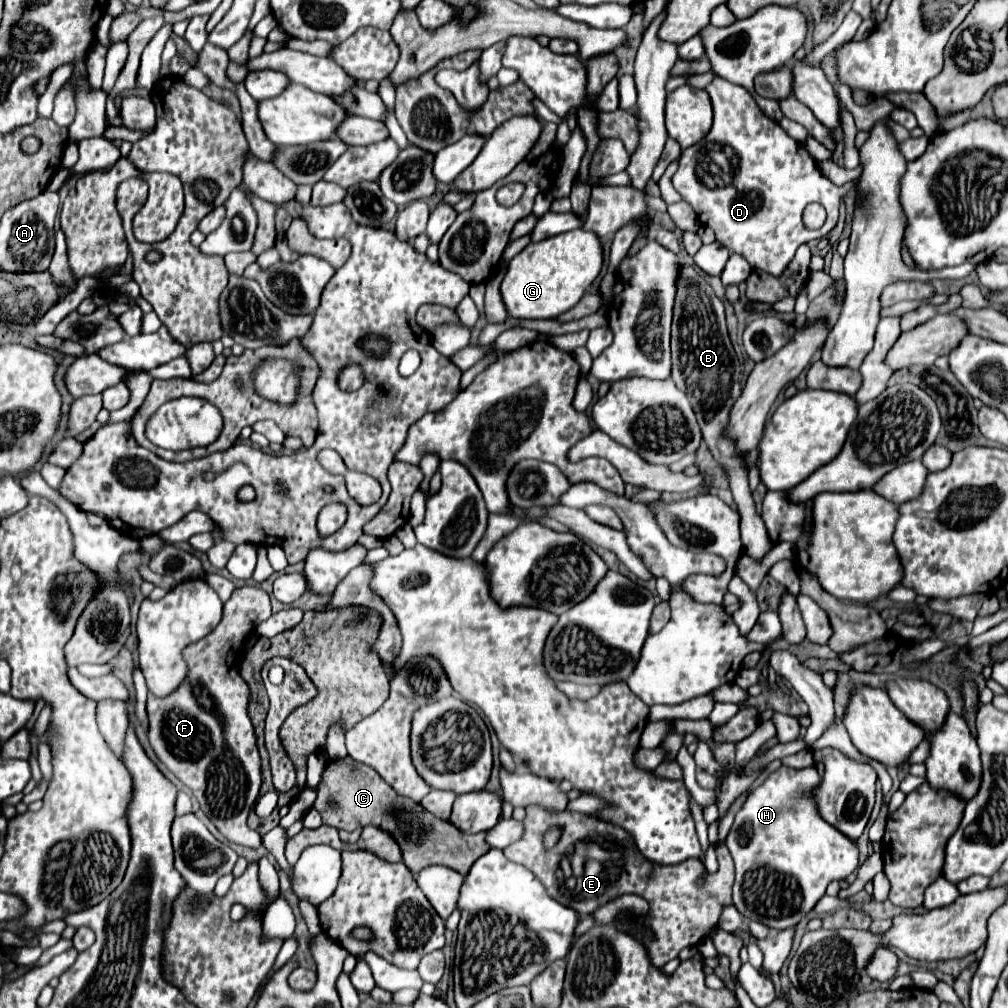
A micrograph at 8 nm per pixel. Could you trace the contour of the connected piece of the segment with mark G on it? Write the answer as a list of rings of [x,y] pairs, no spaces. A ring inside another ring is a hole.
[[[583,228],[565,232],[561,236],[551,236],[541,242],[531,242],[525,246],[507,266],[507,272],[501,282],[501,298],[507,308],[507,314],[517,320],[539,320],[539,318],[557,318],[569,308],[573,308],[585,290],[591,286],[591,282],[597,278],[603,264],[603,250],[601,242],[593,232],[585,232]]]

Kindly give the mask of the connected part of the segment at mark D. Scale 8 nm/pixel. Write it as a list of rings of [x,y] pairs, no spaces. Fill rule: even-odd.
[[[715,76],[705,90],[713,102],[713,126],[709,134],[699,140],[699,144],[693,144],[691,148],[683,150],[679,170],[673,176],[673,186],[683,196],[683,200],[693,206],[699,220],[705,226],[713,228],[715,238],[725,244],[729,252],[741,254],[753,270],[765,270],[773,276],[779,276],[793,260],[801,244],[821,240],[835,228],[839,218],[839,204],[849,192],[851,184],[857,186],[857,180],[847,182],[845,186],[835,186],[817,168],[813,156],[805,152],[805,148],[797,140],[789,138],[785,130],[781,134],[781,126],[761,112],[761,108],[745,88],[729,84],[729,80],[721,80],[719,76]],[[809,202],[819,202],[827,210],[827,220],[819,230],[809,230],[801,222],[803,208]]]

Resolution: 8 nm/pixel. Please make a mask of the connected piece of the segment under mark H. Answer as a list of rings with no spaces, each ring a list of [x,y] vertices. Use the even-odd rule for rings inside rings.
[[[781,766],[749,794],[743,808],[735,814],[735,822],[725,844],[735,860],[733,904],[747,920],[761,922],[773,930],[791,928],[813,910],[831,882],[845,880],[857,868],[859,852],[855,842],[847,840],[831,824],[821,820],[813,800],[809,798],[809,790],[819,782],[821,776],[813,766],[801,770]]]

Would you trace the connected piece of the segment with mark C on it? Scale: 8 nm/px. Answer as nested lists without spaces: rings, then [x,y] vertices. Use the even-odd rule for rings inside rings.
[[[351,756],[327,762],[317,786],[315,807],[323,818],[323,824],[335,826],[339,830],[353,832],[359,826],[363,828],[371,824],[389,832],[401,848],[403,864],[413,874],[417,874],[425,866],[441,864],[465,876],[465,872],[469,872],[473,862],[489,850],[485,842],[485,832],[463,834],[451,822],[439,820],[431,812],[425,812],[421,804],[395,794],[393,788],[385,784],[385,780],[381,780],[381,776],[373,768],[355,762]],[[331,802],[337,802],[339,808],[333,808]]]

